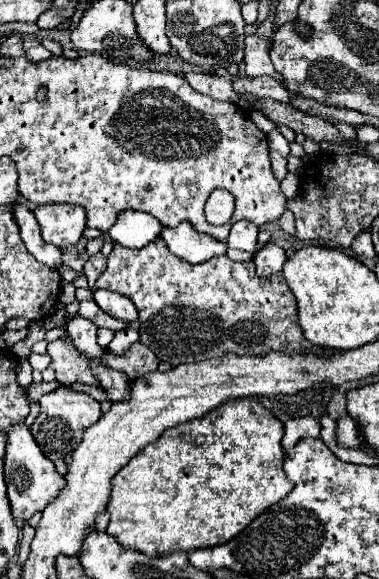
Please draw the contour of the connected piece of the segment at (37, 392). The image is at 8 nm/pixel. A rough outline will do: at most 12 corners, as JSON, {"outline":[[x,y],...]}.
{"outline":[[50,382],[50,386],[32,384],[28,388],[28,396],[32,400],[42,398],[44,394],[50,394],[60,384]]}

